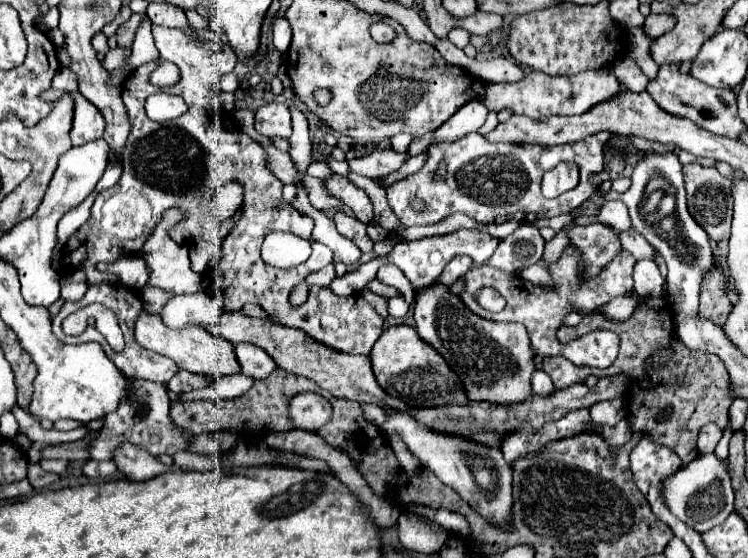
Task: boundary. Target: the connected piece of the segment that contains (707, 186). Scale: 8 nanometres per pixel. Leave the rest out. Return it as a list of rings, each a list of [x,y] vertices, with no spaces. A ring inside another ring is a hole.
[[[691,163],[683,167],[685,189],[687,189],[687,207],[691,217],[707,231],[713,241],[723,241],[729,237],[731,227],[731,181],[723,177],[715,167],[703,167],[699,163]]]

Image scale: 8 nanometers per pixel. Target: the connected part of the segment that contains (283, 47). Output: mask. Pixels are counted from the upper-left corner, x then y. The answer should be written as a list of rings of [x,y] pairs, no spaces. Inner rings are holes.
[[[281,15],[273,23],[273,47],[279,51],[281,57],[285,57],[291,43],[291,27],[289,21]]]

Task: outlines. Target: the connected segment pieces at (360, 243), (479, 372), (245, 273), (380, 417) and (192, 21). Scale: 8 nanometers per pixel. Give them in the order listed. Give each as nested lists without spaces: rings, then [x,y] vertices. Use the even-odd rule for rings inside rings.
[[[337,211],[337,213],[335,213],[335,225],[337,225],[337,231],[339,231],[343,237],[351,239],[363,253],[373,251],[373,241],[371,241],[371,239],[367,237],[367,233],[365,233],[365,223],[361,223],[359,219],[351,217],[351,215],[345,213],[345,211]]]
[[[429,285],[423,291],[415,293],[415,329],[423,341],[433,345],[445,361],[451,365],[451,369],[461,377],[467,397],[471,401],[489,401],[489,403],[519,403],[525,401],[531,393],[531,373],[537,369],[533,363],[533,353],[529,349],[529,337],[525,333],[525,327],[517,325],[515,329],[509,327],[509,323],[497,323],[483,319],[475,315],[473,311],[467,311],[463,307],[463,301],[459,295],[451,293],[445,285]]]
[[[153,25],[153,33],[155,33],[155,47],[159,49],[159,61],[169,61],[169,63],[175,63],[177,67],[179,67],[179,71],[181,71],[181,79],[179,79],[179,83],[177,85],[173,85],[173,87],[167,87],[165,91],[167,93],[171,93],[171,95],[179,95],[179,97],[183,97],[185,99],[185,103],[187,103],[187,107],[189,107],[189,111],[185,113],[185,115],[181,115],[181,117],[177,117],[177,119],[171,119],[171,121],[165,121],[165,123],[155,123],[155,121],[151,121],[151,119],[147,119],[147,115],[145,115],[145,109],[143,109],[143,105],[145,105],[145,99],[149,97],[149,95],[153,95],[153,93],[157,93],[157,91],[163,91],[163,89],[157,89],[155,85],[151,85],[149,83],[149,75],[157,69],[157,61],[149,61],[149,63],[145,63],[145,65],[141,65],[141,67],[137,67],[127,79],[125,79],[125,83],[123,83],[123,103],[125,103],[125,107],[127,107],[127,113],[129,113],[129,119],[131,119],[131,135],[129,135],[129,139],[127,139],[127,143],[125,143],[125,149],[123,149],[123,155],[121,155],[121,167],[123,167],[123,173],[121,173],[121,179],[117,181],[117,187],[113,187],[113,189],[105,189],[105,191],[101,191],[101,195],[97,197],[97,201],[95,201],[95,205],[93,205],[93,211],[91,211],[91,217],[67,239],[67,243],[65,243],[65,255],[63,255],[63,269],[65,271],[83,271],[85,275],[87,275],[87,285],[95,285],[95,283],[111,283],[111,285],[121,285],[123,287],[123,283],[119,283],[119,277],[117,275],[109,275],[109,273],[101,273],[101,271],[97,271],[97,269],[93,269],[93,265],[95,263],[99,263],[99,261],[103,261],[103,263],[113,263],[115,259],[119,259],[119,257],[123,257],[123,255],[137,255],[139,251],[141,251],[141,247],[143,247],[143,243],[151,237],[151,233],[155,231],[155,227],[161,223],[161,219],[163,219],[163,213],[167,211],[167,209],[175,209],[175,207],[185,207],[185,201],[187,201],[187,197],[191,197],[191,179],[205,179],[207,181],[207,187],[209,189],[215,189],[215,187],[219,187],[219,185],[227,185],[227,183],[239,183],[239,185],[243,185],[243,205],[241,205],[241,217],[237,219],[237,223],[233,225],[233,229],[231,229],[231,233],[223,239],[223,243],[221,243],[221,257],[219,257],[219,261],[215,263],[215,269],[213,269],[213,273],[217,275],[213,281],[217,283],[217,287],[221,287],[223,289],[223,295],[225,295],[225,309],[241,309],[245,303],[255,303],[255,305],[261,305],[269,315],[271,315],[271,319],[273,321],[277,321],[277,323],[281,323],[281,325],[291,325],[291,327],[297,327],[297,329],[303,329],[307,335],[311,335],[315,341],[321,341],[321,343],[325,343],[325,345],[329,345],[329,347],[333,347],[333,349],[339,349],[339,351],[347,351],[347,353],[363,353],[363,355],[369,355],[370,351],[379,339],[379,335],[383,333],[383,317],[381,315],[377,315],[377,311],[361,297],[361,295],[350,295],[348,297],[338,296],[331,289],[327,289],[327,287],[309,287],[309,297],[307,297],[307,301],[301,305],[301,307],[293,307],[291,305],[291,291],[299,285],[299,283],[303,283],[305,281],[305,277],[309,275],[309,273],[313,273],[313,271],[319,271],[321,267],[325,267],[325,265],[329,265],[331,261],[333,261],[333,253],[331,253],[331,249],[327,247],[327,245],[323,245],[323,243],[319,243],[319,241],[315,241],[313,237],[311,237],[311,231],[313,231],[313,219],[309,219],[307,215],[301,215],[301,213],[297,213],[297,209],[293,209],[293,207],[289,207],[285,201],[283,201],[283,181],[279,181],[271,171],[269,171],[269,167],[267,167],[267,151],[259,145],[259,143],[255,143],[249,135],[245,135],[243,131],[235,131],[235,125],[225,125],[225,129],[221,127],[221,125],[217,125],[215,123],[215,117],[213,117],[213,109],[211,109],[211,95],[217,95],[217,85],[219,85],[219,79],[221,79],[221,75],[227,71],[225,69],[225,65],[221,65],[221,55],[219,55],[219,49],[217,49],[217,45],[215,43],[205,43],[205,45],[201,45],[201,43],[193,43],[183,31],[179,31],[179,29],[169,29],[169,27],[161,27],[161,25]],[[273,231],[289,231],[289,233],[293,233],[293,235],[299,235],[301,239],[307,239],[309,243],[311,243],[311,247],[313,247],[313,253],[311,253],[311,257],[305,261],[305,263],[301,263],[301,265],[297,265],[297,267],[293,267],[293,269],[275,269],[275,267],[269,267],[263,259],[261,259],[261,243],[263,243],[263,239],[269,235],[269,233],[273,233]]]
[[[362,403],[361,409],[366,420],[380,427],[385,422],[385,412],[383,408],[372,403]]]
[[[185,11],[185,15],[187,15],[189,25],[191,25],[193,29],[197,29],[197,31],[209,31],[207,21],[205,21],[201,15],[197,15],[197,11]]]

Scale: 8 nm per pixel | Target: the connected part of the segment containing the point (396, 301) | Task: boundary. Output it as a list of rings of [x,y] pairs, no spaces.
[[[391,297],[391,303],[389,303],[391,317],[405,317],[407,311],[409,311],[409,303],[403,297]]]

